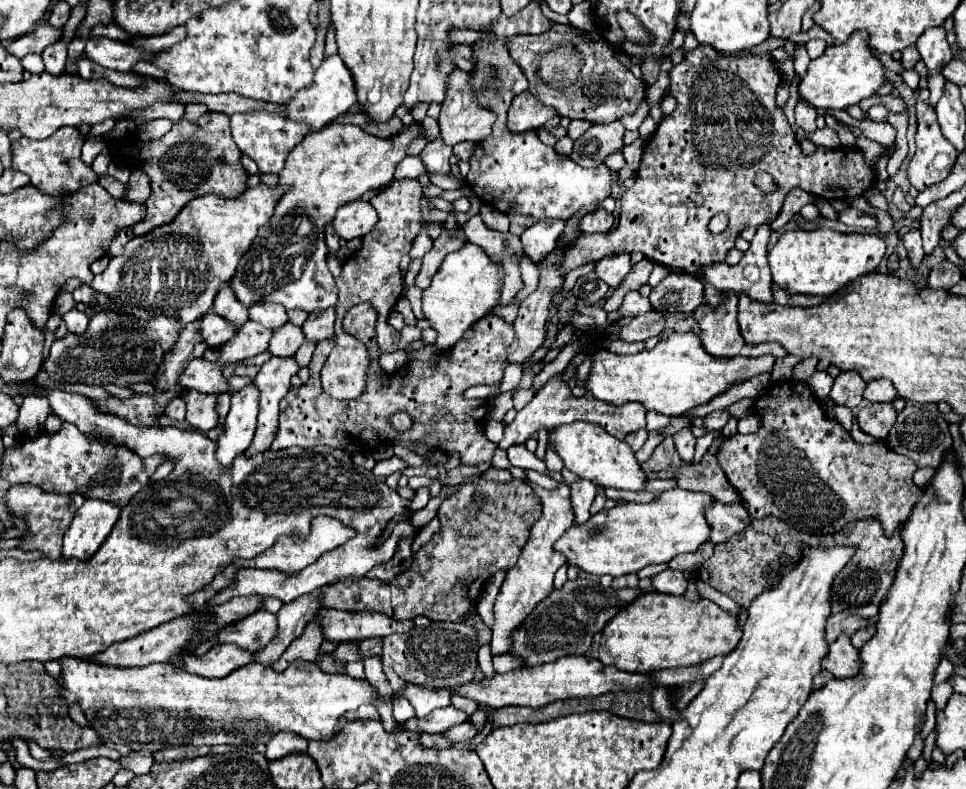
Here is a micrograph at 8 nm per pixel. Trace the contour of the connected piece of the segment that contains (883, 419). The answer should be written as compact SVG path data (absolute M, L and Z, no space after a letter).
M873 403L863 407L855 419L863 433L875 439L885 439L897 419L897 413L891 403Z

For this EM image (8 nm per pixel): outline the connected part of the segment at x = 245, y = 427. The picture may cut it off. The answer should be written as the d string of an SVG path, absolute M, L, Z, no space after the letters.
M253 385L243 387L231 397L231 409L223 423L223 433L217 437L217 461L231 469L235 457L247 451L253 441L257 425L257 389Z

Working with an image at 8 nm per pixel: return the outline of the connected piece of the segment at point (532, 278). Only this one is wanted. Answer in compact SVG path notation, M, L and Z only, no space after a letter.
M523 257L521 273L523 273L523 279L525 279L525 295L529 295L537 289L537 267Z

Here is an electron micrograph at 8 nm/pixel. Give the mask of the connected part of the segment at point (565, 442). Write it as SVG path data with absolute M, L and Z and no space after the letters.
M585 421L569 423L563 427L555 427L549 433L551 443L555 445L559 457L563 459L565 467L575 473L579 479L587 479L593 485L599 487L613 487L613 489L625 489L625 491L645 491L647 477L639 461L633 455L633 449L615 437L609 437L607 431L601 431L601 427Z

